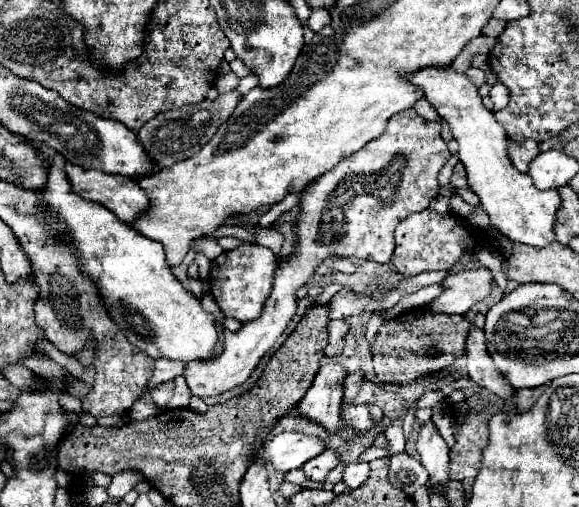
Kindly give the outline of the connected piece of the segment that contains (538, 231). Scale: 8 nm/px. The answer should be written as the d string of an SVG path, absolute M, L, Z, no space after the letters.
M429 68L417 72L411 82L425 90L425 98L431 102L431 106L443 120L449 122L451 134L459 142L459 158L465 164L467 182L481 198L481 206L487 210L491 226L513 242L539 248L553 242L553 222L561 202L557 190L539 190L533 186L531 176L513 168L505 146L507 132L497 124L493 112L483 106L477 88L467 80L467 76L455 74L449 68L443 72Z

